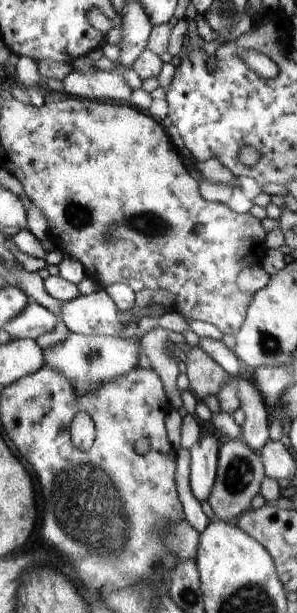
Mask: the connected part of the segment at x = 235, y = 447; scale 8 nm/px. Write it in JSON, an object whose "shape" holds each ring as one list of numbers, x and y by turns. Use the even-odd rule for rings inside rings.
{"shape":[[222,439,218,449,216,482,207,502,216,517,236,526,239,516,252,509,251,502,260,492,264,466,259,454,255,453,242,439]]}

